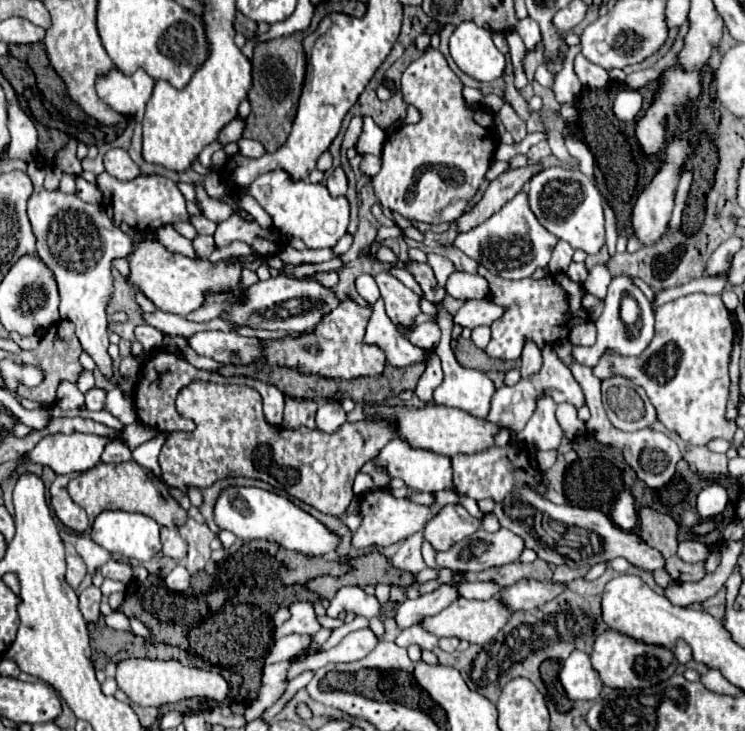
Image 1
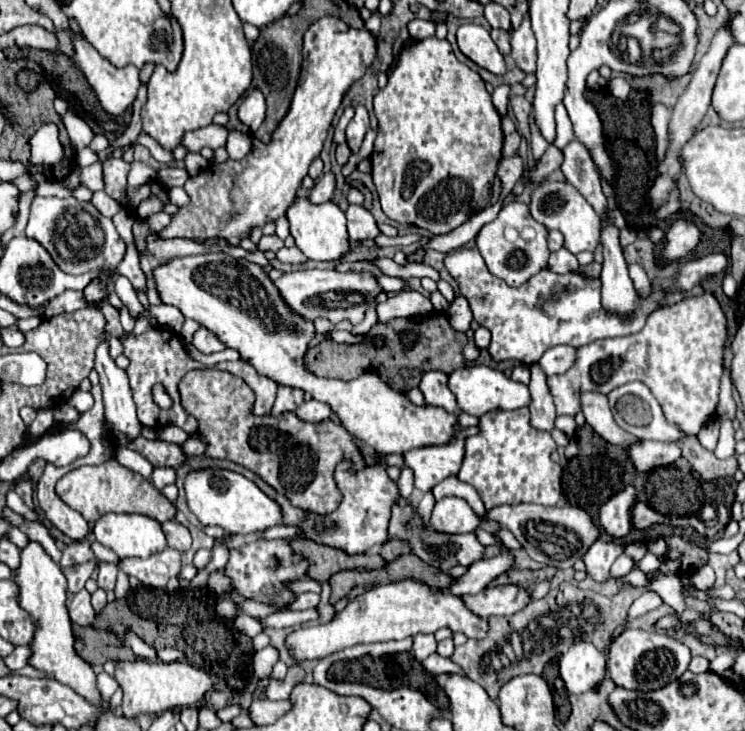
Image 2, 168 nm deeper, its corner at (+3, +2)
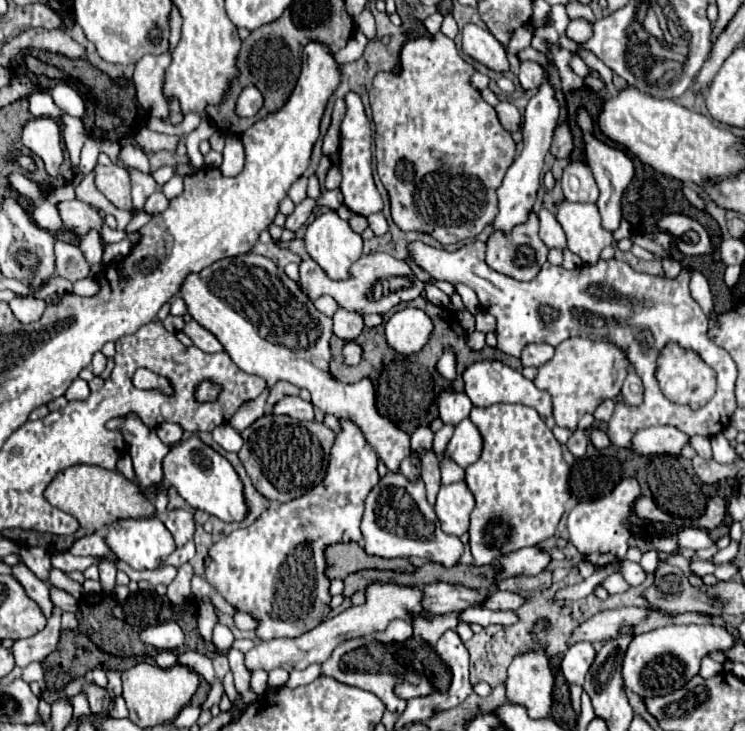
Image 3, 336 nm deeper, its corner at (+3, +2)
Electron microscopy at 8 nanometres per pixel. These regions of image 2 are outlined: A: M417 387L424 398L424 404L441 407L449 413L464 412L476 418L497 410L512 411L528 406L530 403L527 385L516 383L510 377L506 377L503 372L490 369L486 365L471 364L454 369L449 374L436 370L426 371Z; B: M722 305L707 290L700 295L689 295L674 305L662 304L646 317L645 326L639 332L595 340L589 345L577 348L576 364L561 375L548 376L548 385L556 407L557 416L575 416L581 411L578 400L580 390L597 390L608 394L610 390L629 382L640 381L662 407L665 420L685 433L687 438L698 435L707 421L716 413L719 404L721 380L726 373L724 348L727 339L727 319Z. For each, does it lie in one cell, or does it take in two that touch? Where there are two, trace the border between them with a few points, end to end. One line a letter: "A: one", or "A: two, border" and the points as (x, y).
A: two, border (448, 374), (446, 385), (455, 399), (458, 410)
B: one

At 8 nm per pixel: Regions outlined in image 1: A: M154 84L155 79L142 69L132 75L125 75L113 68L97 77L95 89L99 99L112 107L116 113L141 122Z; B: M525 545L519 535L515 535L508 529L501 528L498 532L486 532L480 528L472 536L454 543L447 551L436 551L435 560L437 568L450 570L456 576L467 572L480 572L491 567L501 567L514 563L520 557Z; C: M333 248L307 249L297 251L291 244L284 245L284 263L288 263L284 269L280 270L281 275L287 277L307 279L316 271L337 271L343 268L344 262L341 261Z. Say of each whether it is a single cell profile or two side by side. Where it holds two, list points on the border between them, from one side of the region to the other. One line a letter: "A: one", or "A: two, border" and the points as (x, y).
A: one
B: one
C: one

